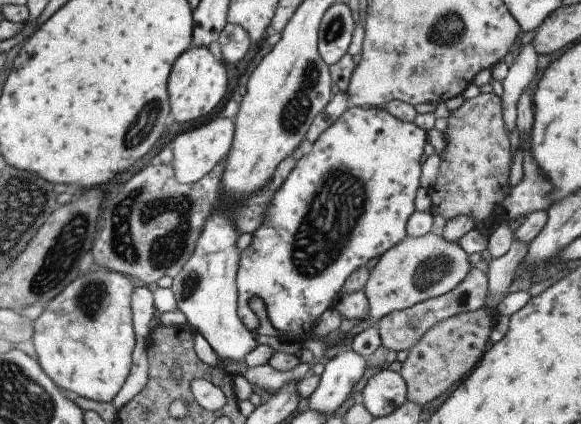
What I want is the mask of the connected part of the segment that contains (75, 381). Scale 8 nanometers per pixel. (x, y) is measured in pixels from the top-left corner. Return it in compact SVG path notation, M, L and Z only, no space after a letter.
M98 267L96 271L83 270L43 306L42 313L32 321L31 338L37 363L56 387L98 403L114 399L128 375L136 341L130 309L130 295L135 286L136 283L128 275L108 271L104 267Z

